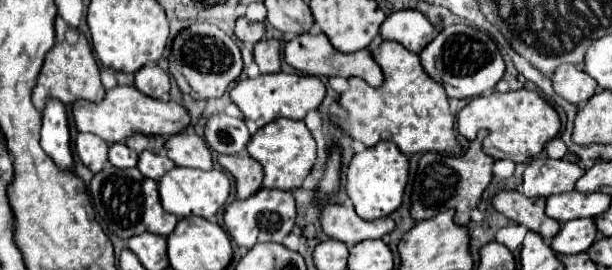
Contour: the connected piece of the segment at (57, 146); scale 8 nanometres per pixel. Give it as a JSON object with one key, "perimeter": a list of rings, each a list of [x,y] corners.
{"perimeter":[[[48,99],[46,109],[42,113],[42,149],[54,159],[54,163],[64,169],[72,171],[74,157],[70,149],[70,131],[68,131],[68,117],[66,109],[58,99]]]}

